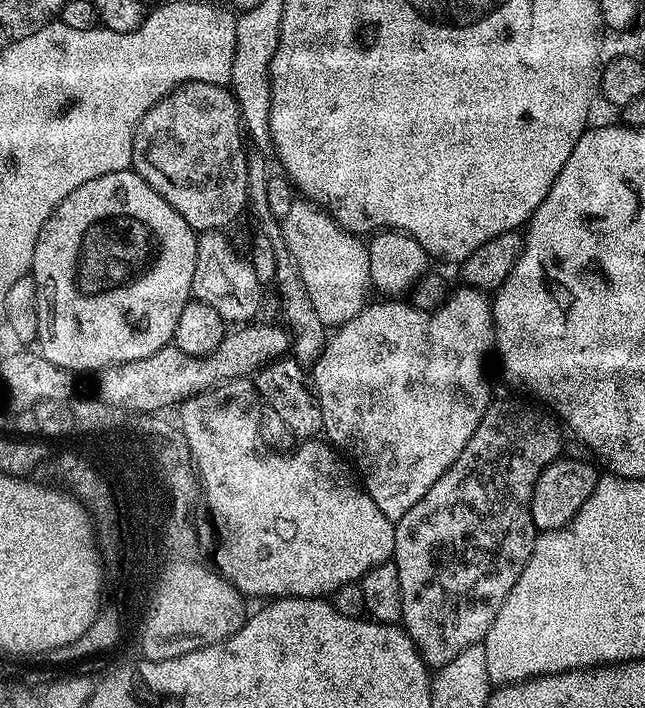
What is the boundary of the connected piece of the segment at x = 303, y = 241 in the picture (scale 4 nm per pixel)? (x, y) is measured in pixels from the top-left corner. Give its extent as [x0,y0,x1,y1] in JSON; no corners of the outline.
[280,198,372,326]

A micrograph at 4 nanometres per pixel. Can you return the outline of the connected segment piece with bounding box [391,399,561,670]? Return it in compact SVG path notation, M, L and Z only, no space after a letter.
M493 399L488 405L486 414L482 414L482 420L478 422L478 430L474 430L474 434L470 434L470 442L466 442L462 454L458 454L458 458L454 458L452 465L442 474L442 478L438 478L438 482L434 482L434 486L430 486L430 490L426 490L426 494L422 494L422 498L418 502L414 502L414 506L410 506L410 510L406 510L406 514L402 514L400 520L395 521L391 563L398 566L398 586L402 586L402 619L400 622L429 669L442 668L469 646L483 641L485 634L493 625L498 611L502 610L510 590L514 590L514 582L518 582L518 574L522 574L522 570L530 558L538 535L538 530L534 526L530 514L534 482L538 482L540 472L546 470L546 466L550 466L561 455L561 425L547 411L536 408L531 408L528 404L519 404L516 400Z

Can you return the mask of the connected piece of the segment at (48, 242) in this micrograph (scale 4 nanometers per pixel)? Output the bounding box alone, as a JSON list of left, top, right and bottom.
[30,170,196,374]

